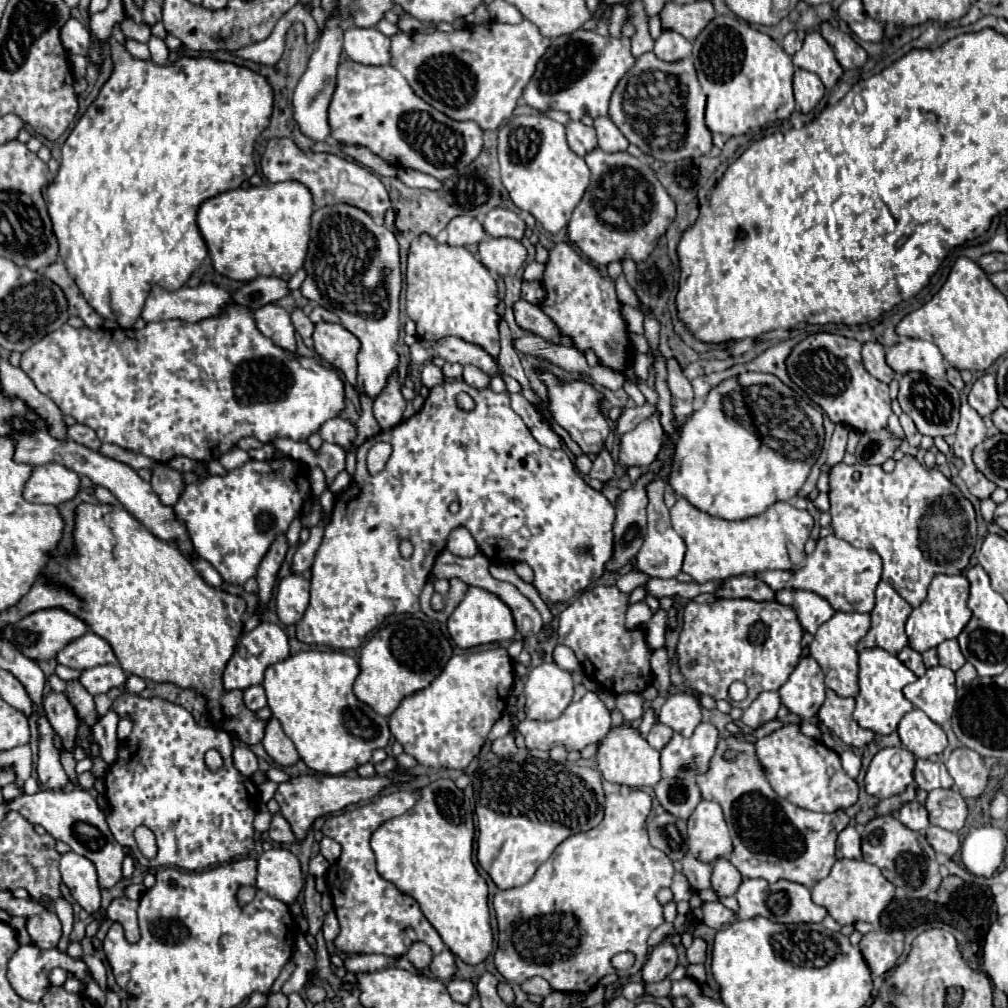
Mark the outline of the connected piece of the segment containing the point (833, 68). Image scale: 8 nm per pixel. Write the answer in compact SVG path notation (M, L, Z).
M820 32L806 34L802 50L794 54L794 66L818 74L826 88L832 88L844 72L832 52L832 46L822 38Z

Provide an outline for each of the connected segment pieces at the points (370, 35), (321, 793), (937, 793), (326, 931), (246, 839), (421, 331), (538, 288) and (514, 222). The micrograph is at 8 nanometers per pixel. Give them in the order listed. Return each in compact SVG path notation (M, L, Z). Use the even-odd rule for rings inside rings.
M348 28L344 32L344 52L358 64L390 64L390 38L378 28Z
M304 774L304 776L294 776L288 782L282 782L276 792L276 802L280 804L280 814L290 822L292 832L296 838L304 838L306 832L314 824L316 818L344 810L350 804L358 804L360 800L370 800L374 798L384 786L396 780L406 780L402 774L394 776L374 776L374 778L350 778L350 776L314 776L314 774Z
M932 790L926 798L926 810L930 814L930 824L958 832L968 816L966 802L956 790Z
M332 910L326 913L324 917L324 923L322 926L323 936L327 942L333 942L340 931L336 913Z
M122 692L114 700L112 710L120 718L132 718L134 724L130 736L118 746L116 762L110 764L104 774L106 798L112 808L110 814L106 816L106 822L116 842L128 848L132 858L146 868L176 866L184 870L204 870L210 866L220 866L238 856L248 856L254 850L252 822L258 812L260 796L258 796L258 786L250 778L242 776L232 762L232 750L234 750L232 738L222 730L210 726L204 728L196 724L192 714L186 708L158 696L142 698L130 692ZM210 748L218 748L218 752L224 758L224 768L220 768L220 772L210 772L204 764L204 754ZM138 826L150 828L156 836L158 856L154 860L146 860L134 842L134 830Z
M422 234L412 240L408 250L408 270L406 270L406 314L416 322L416 332L428 342L438 342L446 336L458 336L466 342L482 346L494 358L498 356L498 316L494 312L496 300L496 280L488 268L466 248L454 248L448 244L438 244L434 238Z
M522 282L522 298L526 298L528 302L534 302L534 304L540 304L542 298L544 298L544 290L542 290L542 284L540 282Z
M494 208L488 212L482 226L488 236L510 236L516 240L520 240L526 230L526 224L520 220L520 216L508 208Z

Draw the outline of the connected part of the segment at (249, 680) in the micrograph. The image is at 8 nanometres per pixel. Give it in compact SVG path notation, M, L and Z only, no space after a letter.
M262 622L258 624L254 630L246 632L238 644L236 644L236 652L234 656L230 658L230 662L226 664L226 670L224 670L224 688L226 690L246 690L248 686L254 686L254 684L262 684L264 680L264 672L268 666L276 664L276 662L282 662L290 656L290 644L288 644L288 636L286 632L278 626L278 624L272 624L272 622Z

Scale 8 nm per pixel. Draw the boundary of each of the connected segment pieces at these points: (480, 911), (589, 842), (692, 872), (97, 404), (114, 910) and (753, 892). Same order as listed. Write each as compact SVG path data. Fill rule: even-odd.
M436 780L422 788L422 798L414 810L392 818L382 824L372 836L372 850L376 854L378 872L382 878L392 882L400 892L412 896L428 922L436 928L446 948L458 956L462 962L476 966L488 958L494 948L494 936L490 928L490 910L488 910L488 884L478 874L472 862L472 840L474 840L474 820L472 808L466 804L466 796L452 780Z
M634 790L630 792L628 796L622 796L622 794L608 794L606 796L606 814L604 814L604 820L594 828L594 830L588 830L588 832L580 832L580 834L574 834L570 838L566 838L556 850L554 850L554 856L550 856L544 864L540 864L540 868L536 870L534 878L524 884L524 886L518 886L518 888L510 888L510 890L500 890L496 896L494 896L494 910L496 910L496 918L498 918L498 930L500 930L500 940L498 940L498 950L494 954L494 964L498 968L498 972L512 984L522 984L526 982L528 978L532 976L542 976L550 982L550 986L558 992L588 992L596 986L596 982L608 974L618 974L618 976L630 976L630 974L636 974L642 964L646 962L646 954L648 954L648 936L654 928L658 928L660 924L664 924L664 918L662 918L662 904L656 900L656 892L664 886L670 886L672 884L672 876L674 876L674 866L672 866L672 860L658 848L650 846L648 842L648 834L646 834L646 818L652 810L652 798L644 792L644 790ZM620 952L632 952L636 954L636 962L634 962L634 968L626 970L626 972L618 972L612 968L610 960L620 954Z
M686 854L686 858L682 860L682 874L688 878L690 886L694 892L700 890L708 890L710 888L710 876L712 876L712 864L700 862L698 858L694 858L692 854Z
M232 304L226 308L226 312L218 318L206 318L200 320L196 324L188 324L182 320L162 320L162 322L152 322L146 324L146 328L142 330L90 330L90 328L72 328L68 324L64 324L62 328L46 334L46 338L42 338L40 342L36 342L30 350L26 350L22 354L22 362L20 368L26 372L26 376L34 382L34 386L46 394L48 398L52 398L56 402L56 406L62 410L64 416L72 416L78 424L86 424L90 426L100 442L112 442L118 444L126 450L144 454L156 462L168 462L172 456L182 454L188 458L194 458L198 462L210 462L212 456L214 460L218 460L224 452L228 452L230 448L236 446L236 442L240 438L252 436L260 442L274 442L274 438L292 438L292 440L306 440L310 434L314 434L326 420L336 418L344 408L344 382L338 374L338 370L334 366L326 366L326 364L318 364L314 358L302 358L296 356L290 350L284 350L280 346L276 346L270 338L266 338L252 320L252 314L248 308Z
M126 896L122 898L116 898L110 908L108 908L108 916L114 920L114 922L120 922L122 928L124 928L124 934L128 938L130 944L136 944L140 940L140 928L138 928L138 920L136 920L136 908L138 908L138 902L136 900L130 900Z
M746 878L742 880L738 892L736 892L736 900L740 904L740 910L736 912L736 916L740 920L748 920L754 916L764 916L772 922L782 922L782 924L790 924L790 922L822 922L824 916L828 914L822 906L816 906L810 898L810 890L802 884L796 882L788 882L788 880L778 880L774 884L770 884L764 878Z

